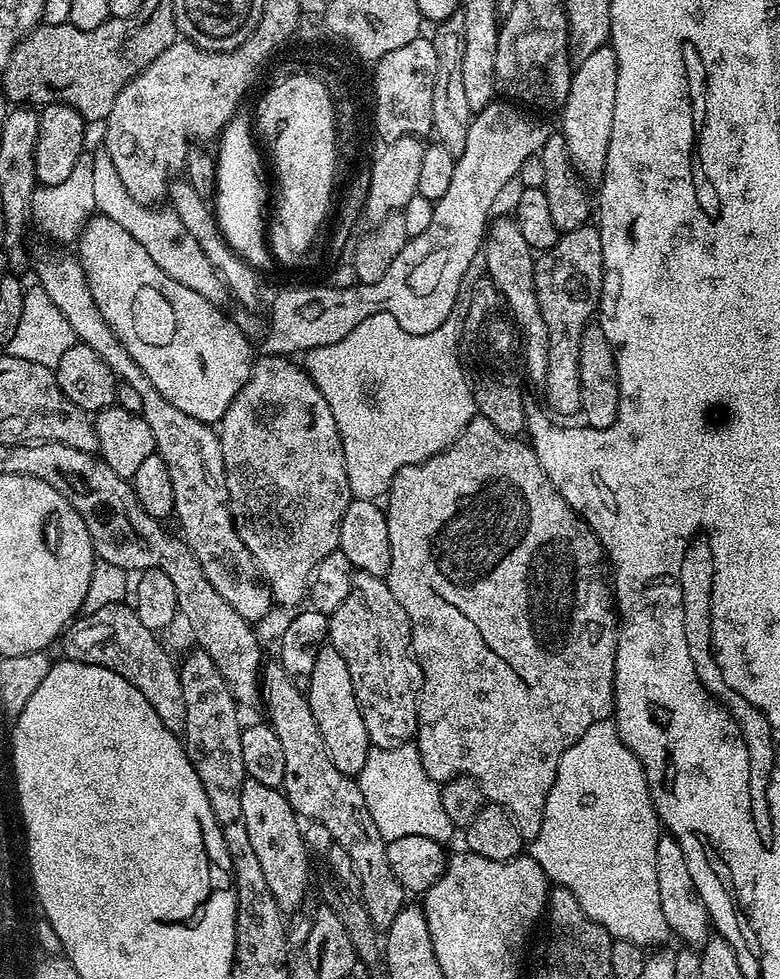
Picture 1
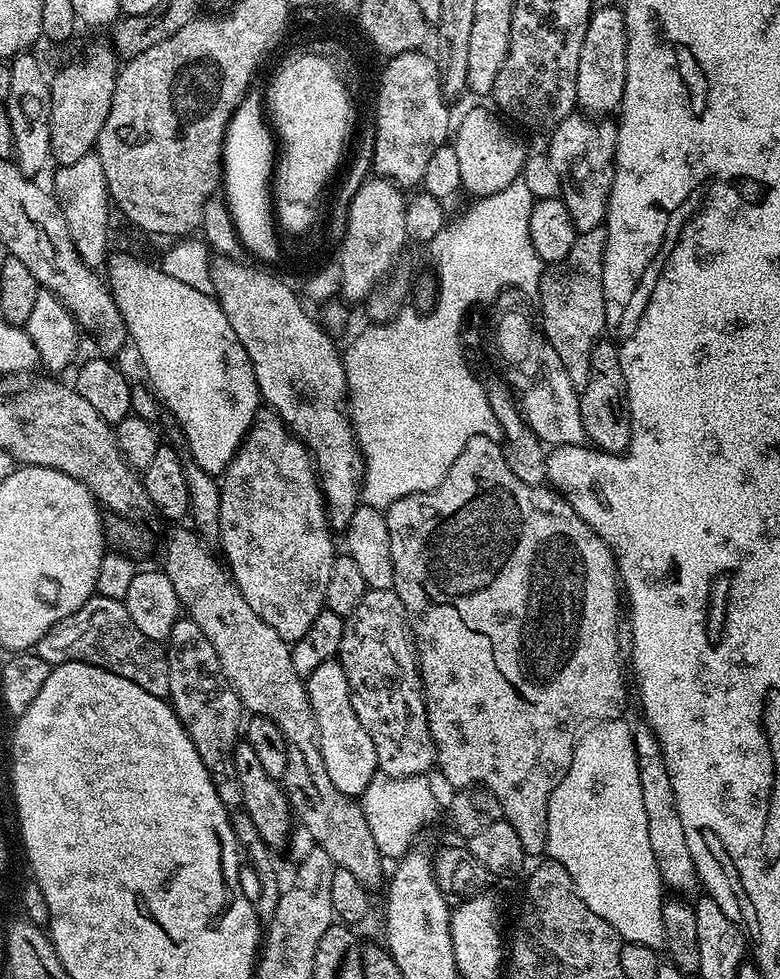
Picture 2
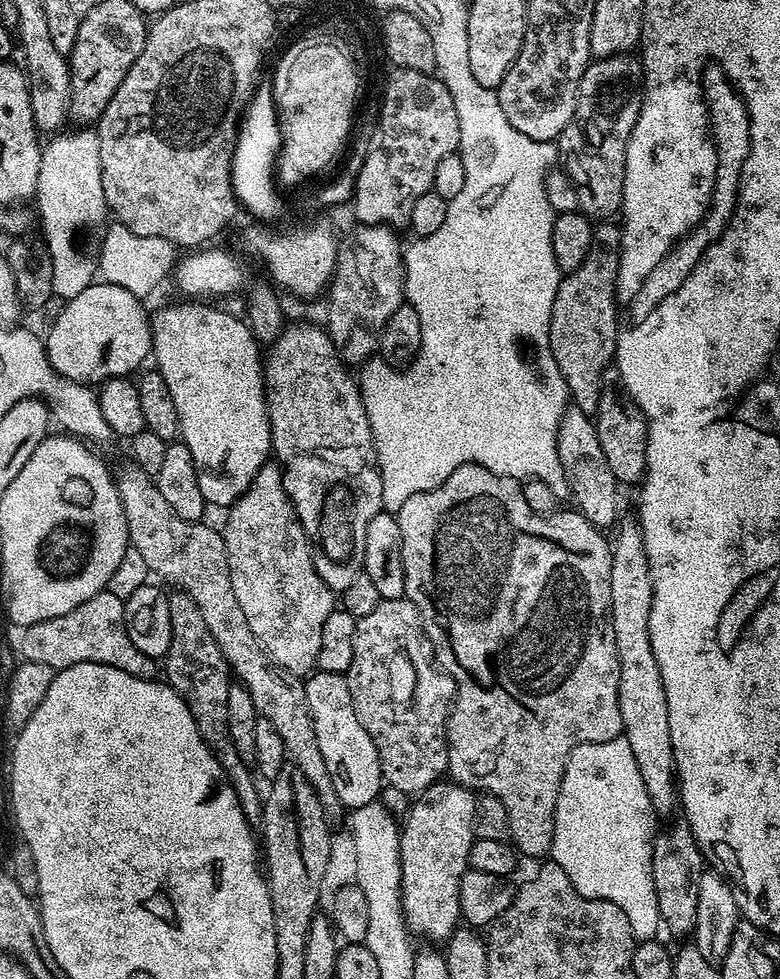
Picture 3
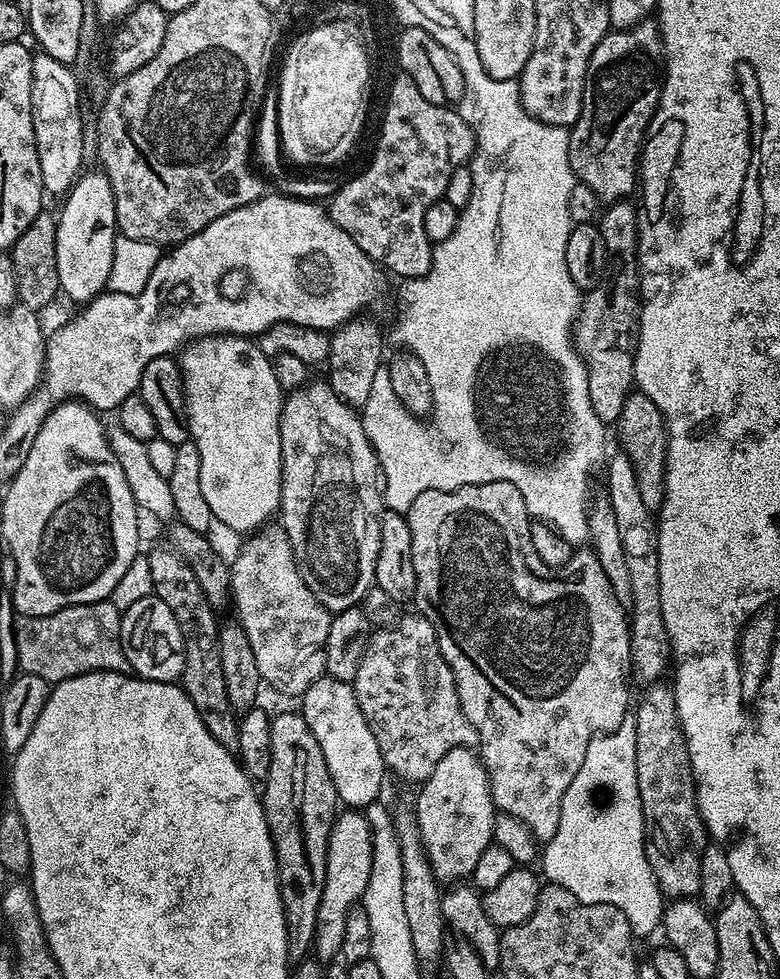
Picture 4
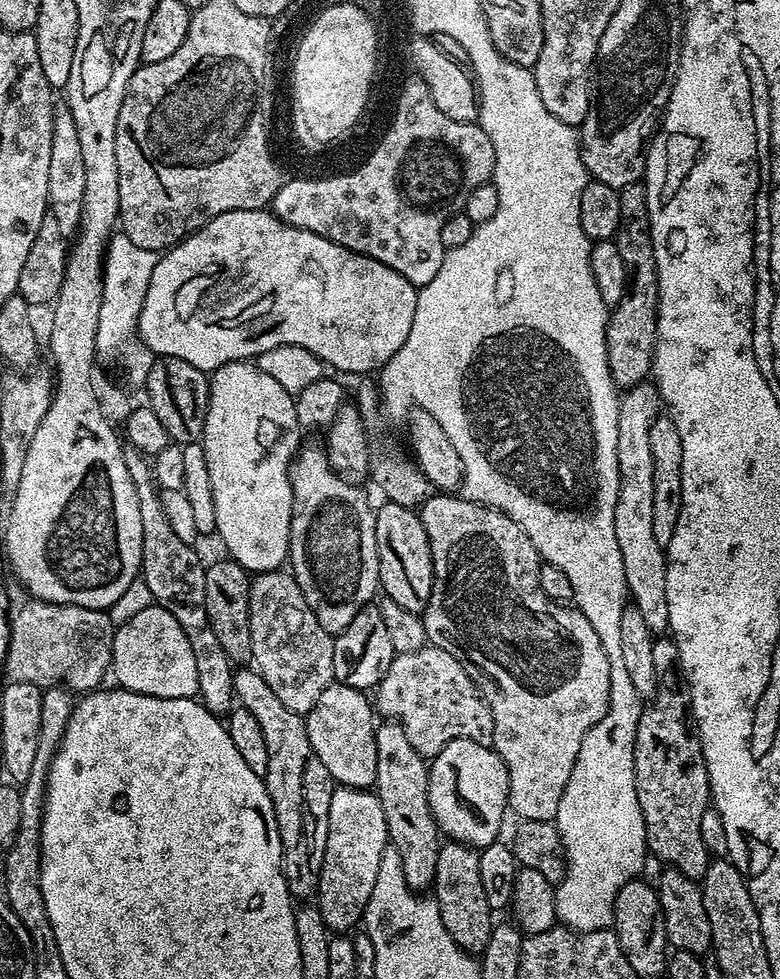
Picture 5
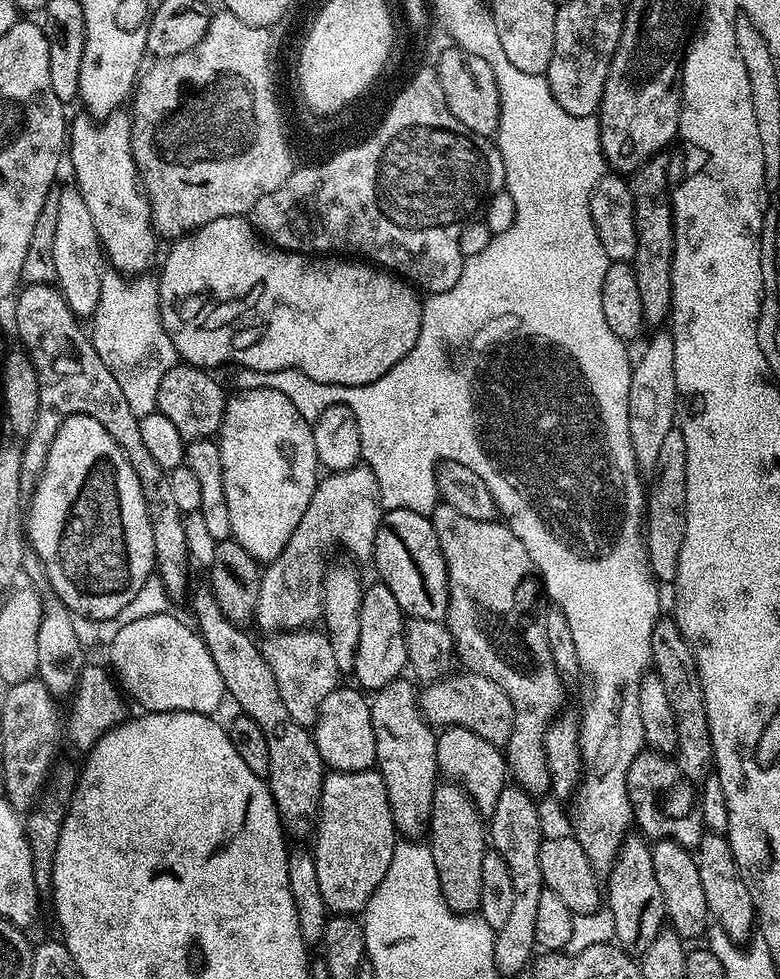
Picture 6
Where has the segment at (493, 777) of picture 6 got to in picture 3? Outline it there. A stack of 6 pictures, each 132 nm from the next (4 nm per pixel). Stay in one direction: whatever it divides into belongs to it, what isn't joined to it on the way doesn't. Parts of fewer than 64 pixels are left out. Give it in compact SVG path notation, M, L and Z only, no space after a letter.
M455 782L444 783L428 787L417 799L420 801L407 809L400 829L404 921L413 937L425 936L428 942L447 941L461 923L460 883L462 874L470 867L468 855L474 839L472 820L476 817L476 796L473 789Z

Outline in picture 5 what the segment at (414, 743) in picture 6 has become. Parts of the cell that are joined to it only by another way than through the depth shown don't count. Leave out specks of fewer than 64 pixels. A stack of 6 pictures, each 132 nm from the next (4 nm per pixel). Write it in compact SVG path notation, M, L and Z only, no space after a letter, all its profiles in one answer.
M380 722L376 726L376 783L374 791L378 802L382 802L382 814L386 814L386 830L389 845L398 850L402 858L402 872L413 892L423 893L423 888L431 889L436 882L438 870L438 850L442 843L442 833L436 827L436 819L430 810L428 797L429 761L410 746L406 730L395 722Z

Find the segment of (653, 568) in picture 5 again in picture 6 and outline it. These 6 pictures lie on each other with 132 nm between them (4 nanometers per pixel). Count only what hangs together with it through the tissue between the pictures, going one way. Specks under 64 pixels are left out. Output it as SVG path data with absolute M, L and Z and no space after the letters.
M658 330L648 342L639 360L635 361L630 382L630 438L634 458L641 473L651 473L656 467L662 438L678 420L677 379L674 378L674 342L671 331Z

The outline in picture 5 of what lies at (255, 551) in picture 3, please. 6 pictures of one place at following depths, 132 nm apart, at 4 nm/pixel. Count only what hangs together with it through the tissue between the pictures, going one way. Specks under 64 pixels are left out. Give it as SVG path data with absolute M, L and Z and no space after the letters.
M277 570L253 575L250 580L250 642L252 643L251 663L262 678L266 678L266 686L278 694L278 699L290 710L307 714L318 702L318 694L326 690L332 683L334 674L334 639L333 633L326 631L318 622L314 610L306 602L298 582L291 571Z

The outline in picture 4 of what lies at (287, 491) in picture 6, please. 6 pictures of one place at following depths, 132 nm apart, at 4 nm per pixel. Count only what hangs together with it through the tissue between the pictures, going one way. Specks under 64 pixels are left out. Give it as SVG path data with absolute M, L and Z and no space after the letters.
M206 336L203 340L191 341L179 353L178 363L184 372L188 434L191 443L198 446L198 458L202 458L202 495L213 517L230 531L255 533L280 510L280 415L286 392L275 378L273 361L259 349L255 339Z

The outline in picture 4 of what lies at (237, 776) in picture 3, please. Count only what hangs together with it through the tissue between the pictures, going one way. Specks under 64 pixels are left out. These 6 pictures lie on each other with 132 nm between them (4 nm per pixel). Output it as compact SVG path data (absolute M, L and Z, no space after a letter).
M171 546L156 548L147 553L150 562L150 582L153 593L170 606L184 639L185 666L182 675L184 693L194 702L194 710L198 710L198 718L226 746L226 750L238 753L238 730L240 722L237 713L230 706L230 698L226 696L226 677L222 675L222 650L220 649L220 624L216 620L217 613L206 598L198 578L190 565L181 558L179 552Z

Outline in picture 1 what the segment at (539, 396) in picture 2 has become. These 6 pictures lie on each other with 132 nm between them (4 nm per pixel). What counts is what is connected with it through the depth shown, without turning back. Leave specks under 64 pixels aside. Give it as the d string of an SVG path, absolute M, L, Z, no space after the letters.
M496 219L489 225L482 247L482 261L486 264L485 272L493 286L499 291L506 310L514 310L522 326L518 332L528 334L528 352L522 356L522 370L536 383L543 385L546 376L547 355L549 353L549 334L538 308L537 291L534 290L533 270L535 268L534 250L522 238L513 219Z

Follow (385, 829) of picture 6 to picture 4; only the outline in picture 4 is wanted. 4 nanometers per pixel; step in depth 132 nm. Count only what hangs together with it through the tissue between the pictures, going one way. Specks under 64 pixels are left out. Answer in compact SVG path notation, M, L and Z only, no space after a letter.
M360 810L341 811L332 824L328 839L326 878L322 886L322 902L318 902L318 922L314 926L315 959L332 962L340 956L342 938L346 934L346 914L363 901L373 862L374 846L367 815Z

